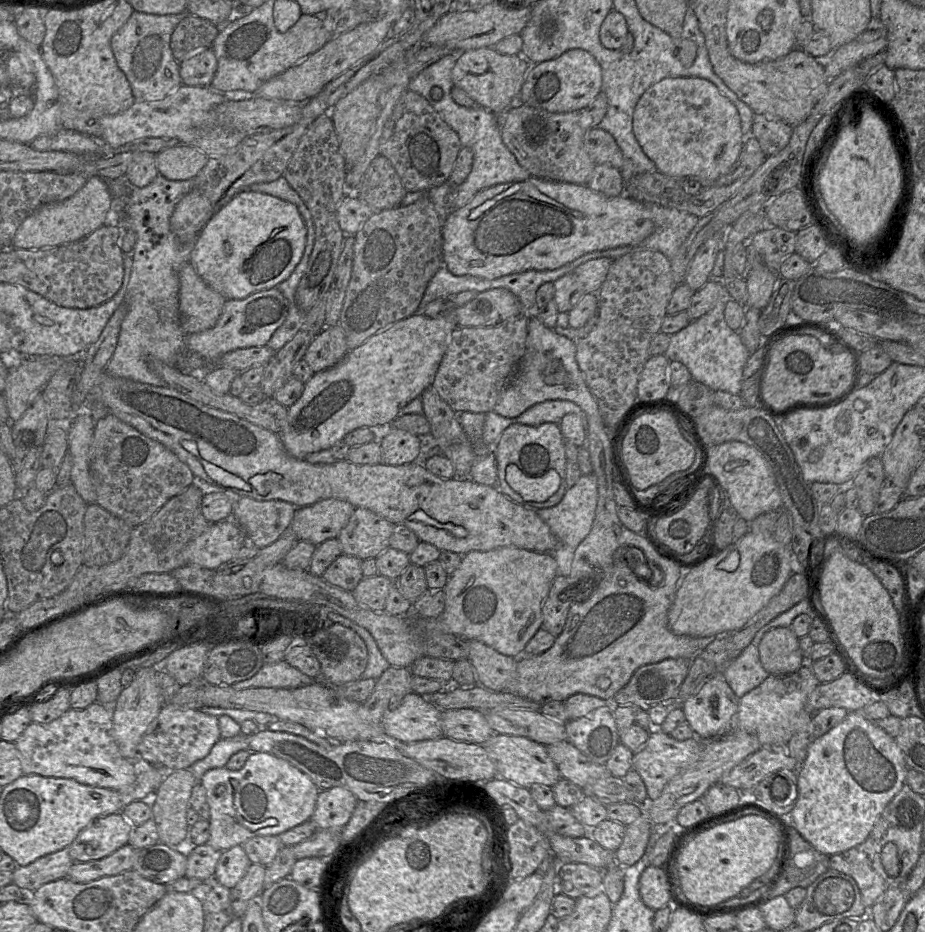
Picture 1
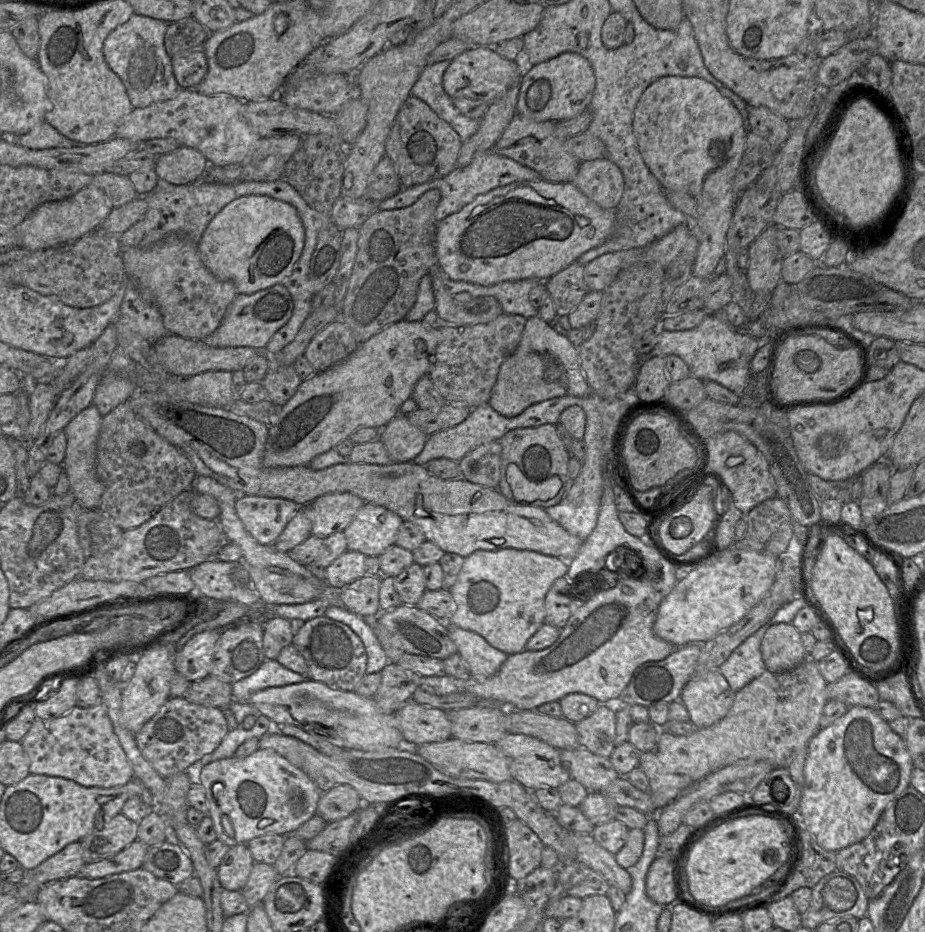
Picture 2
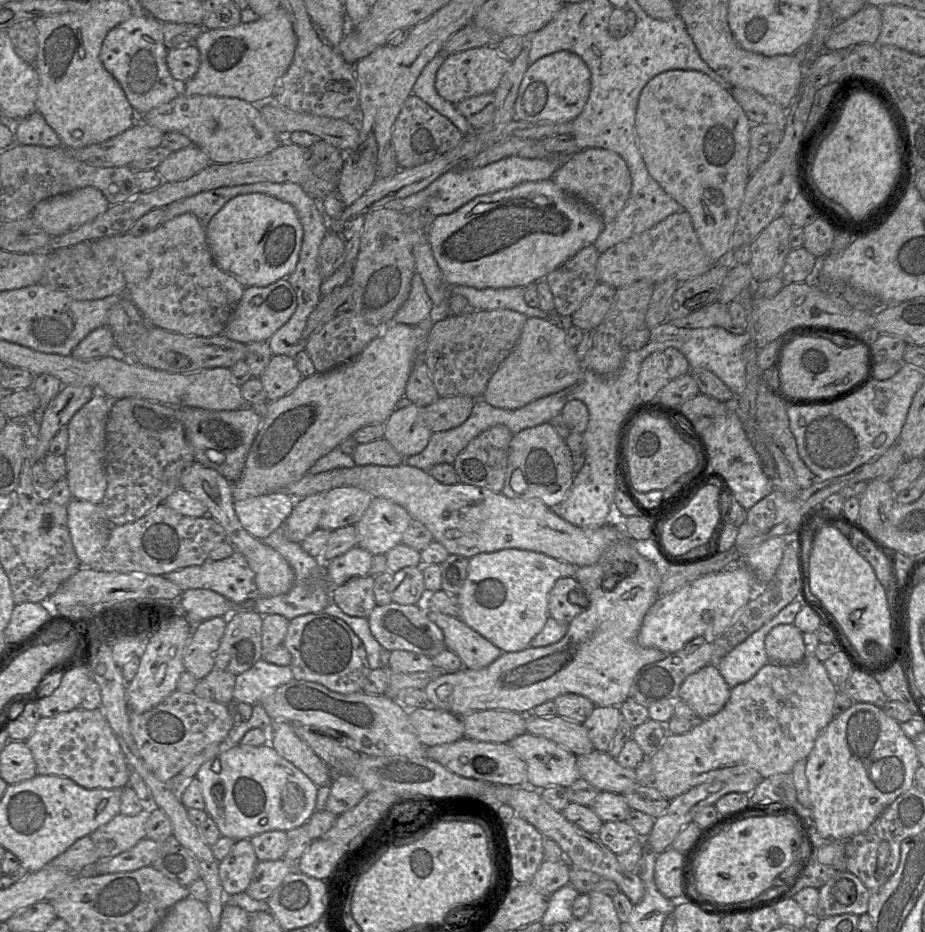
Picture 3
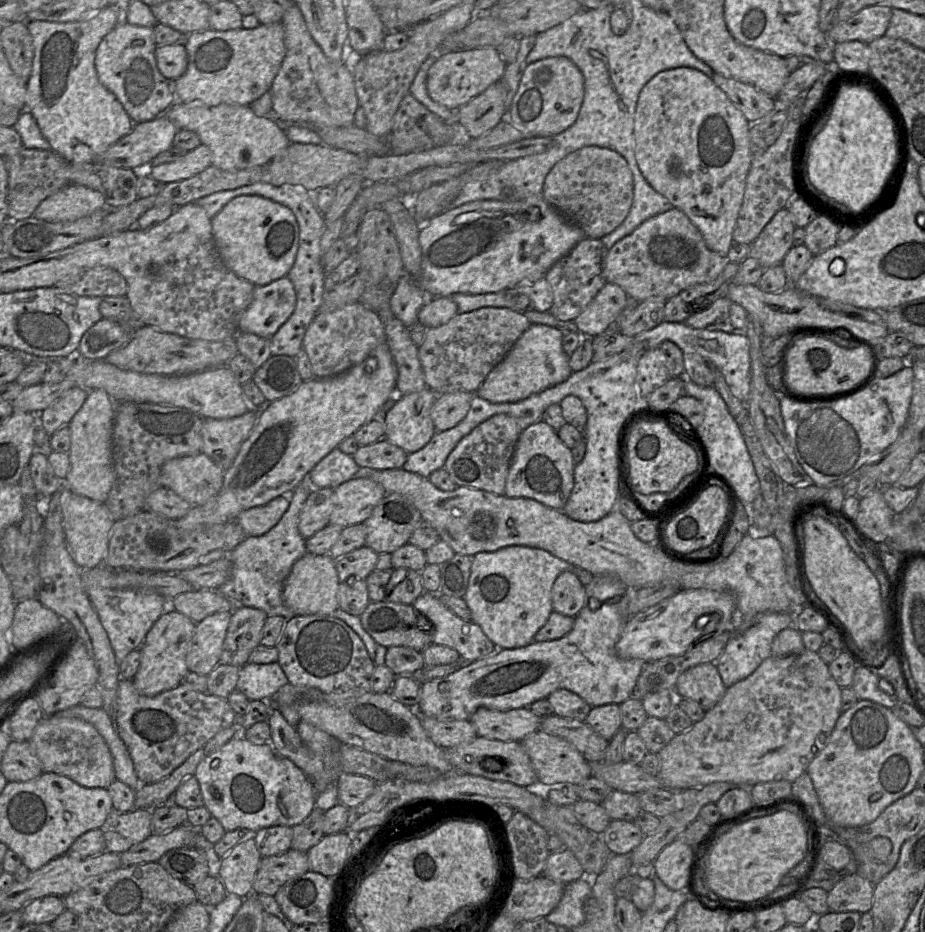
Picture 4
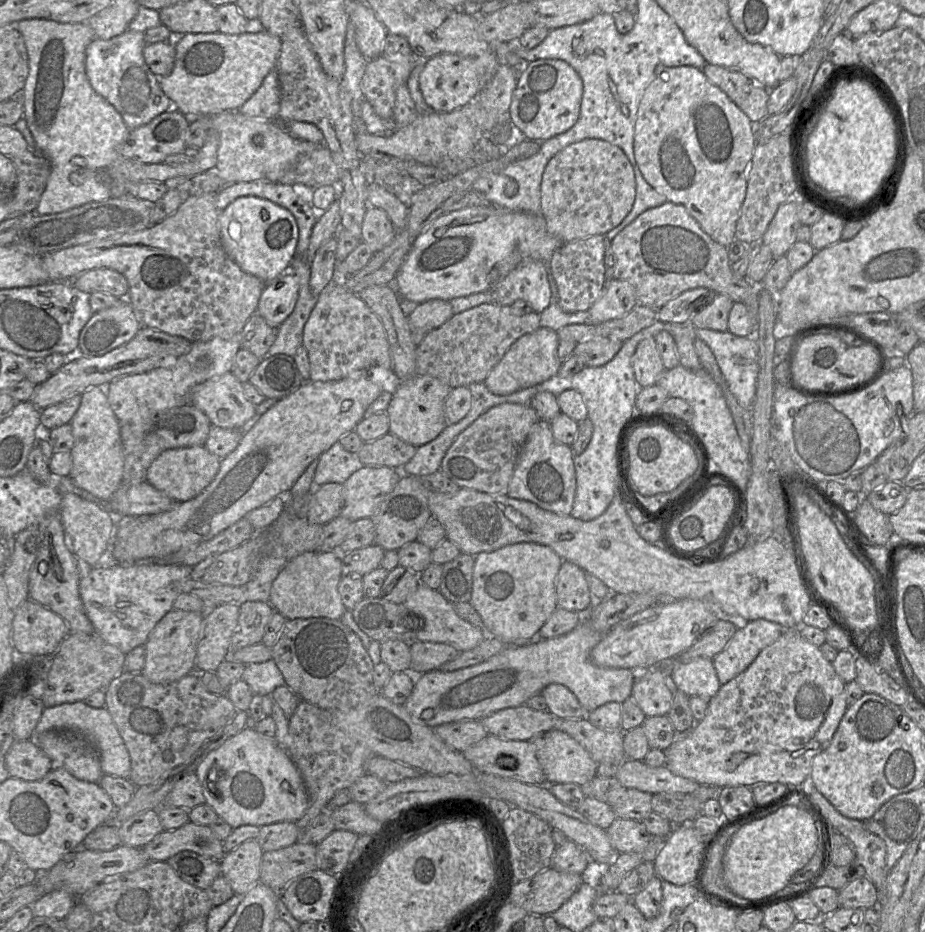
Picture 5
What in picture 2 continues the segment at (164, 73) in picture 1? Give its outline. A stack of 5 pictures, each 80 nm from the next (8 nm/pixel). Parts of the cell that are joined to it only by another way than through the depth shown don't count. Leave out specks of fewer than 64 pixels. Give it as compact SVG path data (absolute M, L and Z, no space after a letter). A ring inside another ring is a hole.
M140 14L117 26L106 38L103 55L110 69L123 82L134 108L144 108L153 103L172 98L181 88L173 74L171 57L164 47L168 23Z

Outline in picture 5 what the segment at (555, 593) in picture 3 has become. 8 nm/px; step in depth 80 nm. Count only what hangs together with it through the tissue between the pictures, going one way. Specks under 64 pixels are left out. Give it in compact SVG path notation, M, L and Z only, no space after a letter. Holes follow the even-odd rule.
M563 561L556 577L558 607L579 614L587 613L593 605L586 572L576 564Z

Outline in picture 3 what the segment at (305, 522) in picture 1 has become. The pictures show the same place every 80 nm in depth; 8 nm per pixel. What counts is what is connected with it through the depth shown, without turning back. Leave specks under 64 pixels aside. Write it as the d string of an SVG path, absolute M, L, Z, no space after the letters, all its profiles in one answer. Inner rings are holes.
M353 486L333 488L325 492L319 529L334 531L355 525L374 499L369 492Z

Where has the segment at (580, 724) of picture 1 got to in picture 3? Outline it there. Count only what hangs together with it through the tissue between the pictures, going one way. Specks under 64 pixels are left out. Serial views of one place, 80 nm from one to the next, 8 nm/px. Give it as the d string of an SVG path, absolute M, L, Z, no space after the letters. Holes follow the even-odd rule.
M617 706L594 708L583 725L595 750L608 752L621 720L620 709Z

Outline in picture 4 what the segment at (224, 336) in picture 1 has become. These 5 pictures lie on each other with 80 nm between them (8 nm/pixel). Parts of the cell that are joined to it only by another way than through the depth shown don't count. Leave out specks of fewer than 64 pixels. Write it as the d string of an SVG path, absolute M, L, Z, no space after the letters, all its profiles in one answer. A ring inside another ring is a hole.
M288 276L256 285L253 300L239 320L238 333L271 339L292 315L295 306L296 292Z

